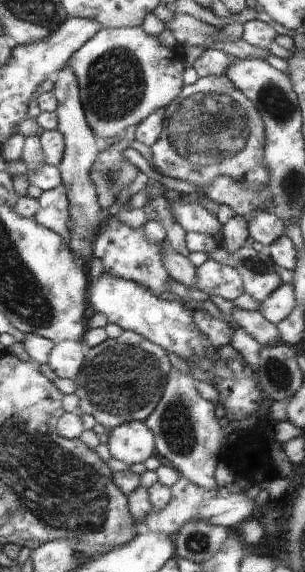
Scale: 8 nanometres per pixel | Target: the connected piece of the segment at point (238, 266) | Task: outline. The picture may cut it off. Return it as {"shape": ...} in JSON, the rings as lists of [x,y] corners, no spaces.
{"shape":[[[220,244],[216,251],[209,253],[208,259],[234,267],[241,275],[245,293],[258,303],[262,303],[283,283],[268,252],[257,252],[254,248],[242,246],[236,253],[226,253]]]}

